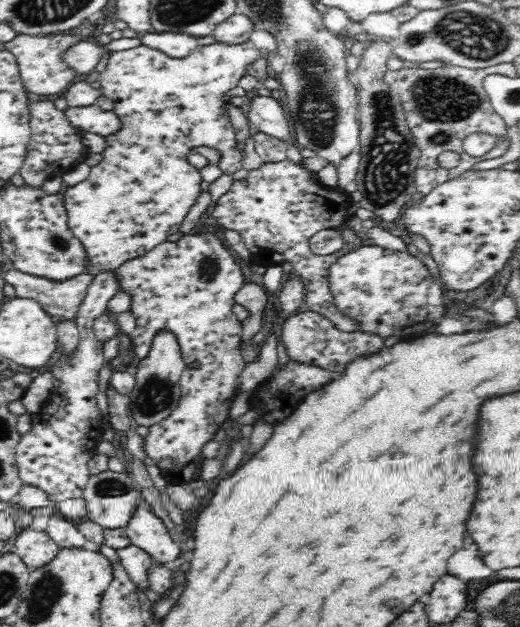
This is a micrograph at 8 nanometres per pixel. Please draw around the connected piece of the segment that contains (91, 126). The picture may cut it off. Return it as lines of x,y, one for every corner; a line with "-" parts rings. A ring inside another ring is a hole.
96,103
91,106
68,106
64,111
70,124
81,130
101,135
115,134
121,126
119,118
111,110
103,110

